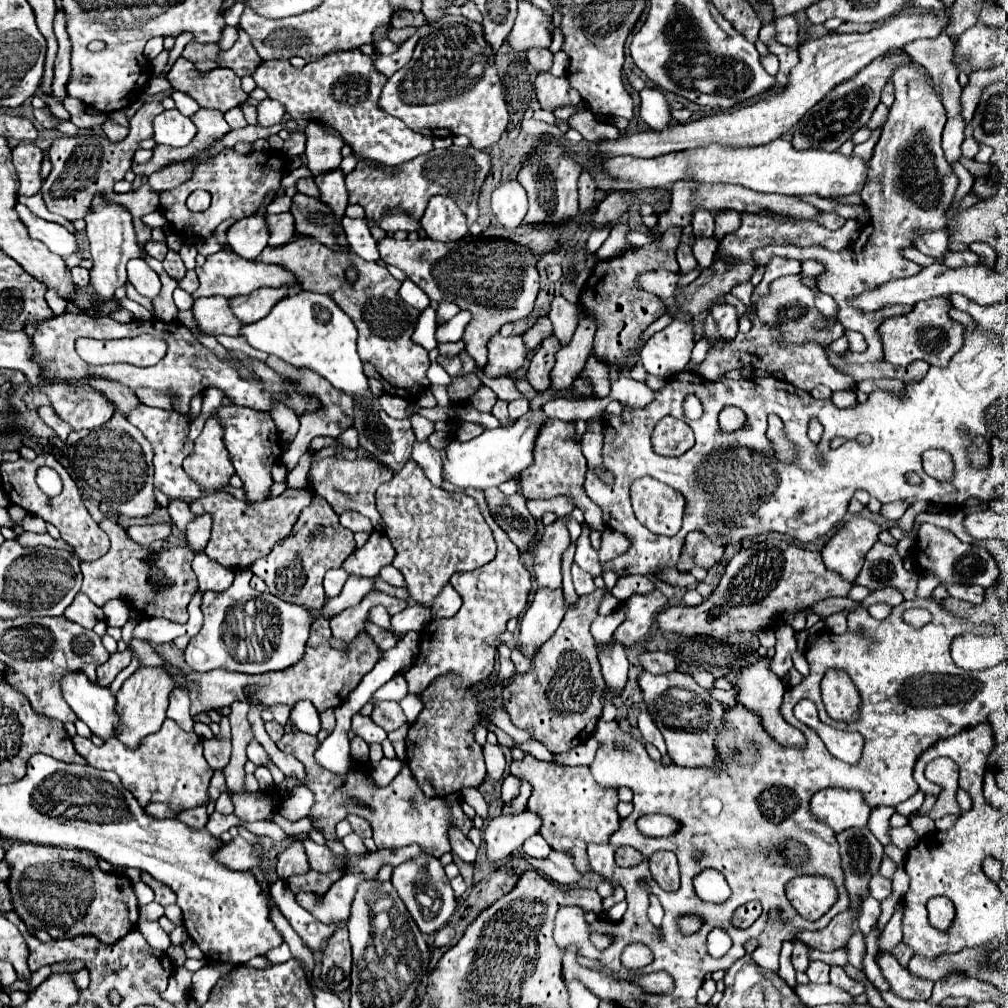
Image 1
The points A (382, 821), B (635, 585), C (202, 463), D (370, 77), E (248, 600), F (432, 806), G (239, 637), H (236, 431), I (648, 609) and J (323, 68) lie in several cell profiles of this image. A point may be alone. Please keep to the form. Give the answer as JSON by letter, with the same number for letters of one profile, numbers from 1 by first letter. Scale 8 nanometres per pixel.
{"A":1,"B":2,"C":3,"D":4,"E":5,"F":1,"G":5,"H":6,"I":7,"J":4}

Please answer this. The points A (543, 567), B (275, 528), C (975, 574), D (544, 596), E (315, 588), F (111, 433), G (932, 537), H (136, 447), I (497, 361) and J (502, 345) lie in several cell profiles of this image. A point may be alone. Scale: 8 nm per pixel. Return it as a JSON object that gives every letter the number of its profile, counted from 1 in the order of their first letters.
{"A":1,"B":2,"C":3,"D":4,"E":5,"F":6,"G":3,"H":6,"I":7,"J":7}

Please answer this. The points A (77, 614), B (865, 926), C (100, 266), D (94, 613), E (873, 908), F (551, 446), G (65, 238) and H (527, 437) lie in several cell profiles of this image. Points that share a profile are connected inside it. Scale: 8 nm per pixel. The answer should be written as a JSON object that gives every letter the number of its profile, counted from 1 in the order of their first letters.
{"A":1,"B":2,"C":3,"D":1,"E":2,"F":4,"G":5,"H":6}

